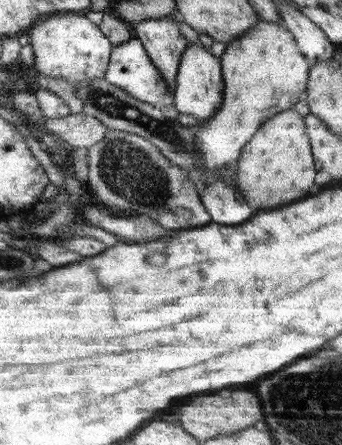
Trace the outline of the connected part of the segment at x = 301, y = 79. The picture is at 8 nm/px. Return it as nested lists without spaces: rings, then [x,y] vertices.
[[[261,20],[227,44],[220,59],[226,83],[222,109],[210,121],[195,126],[200,176],[193,176],[193,179],[201,189],[207,182],[220,180],[220,171],[224,167],[237,163],[243,148],[268,119],[294,109],[301,101],[301,95],[308,90],[313,67],[289,28],[269,20]]]

